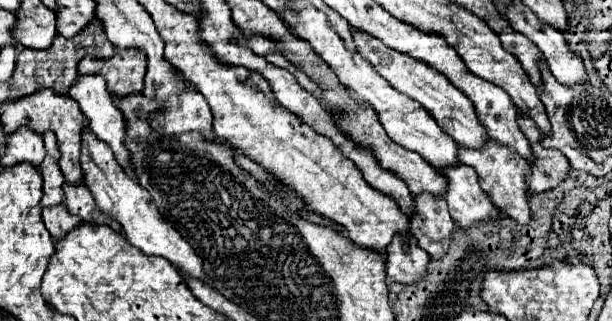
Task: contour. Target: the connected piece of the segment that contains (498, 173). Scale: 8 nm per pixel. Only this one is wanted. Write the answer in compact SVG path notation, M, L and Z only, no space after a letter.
M488 139L488 145L484 149L464 149L458 147L458 161L464 165L470 165L476 169L476 175L480 177L480 185L484 185L484 191L492 197L492 203L518 223L526 225L530 221L530 207L526 201L526 177L530 175L530 163L524 161L518 153L512 153L506 149L506 145L500 145L498 141Z

